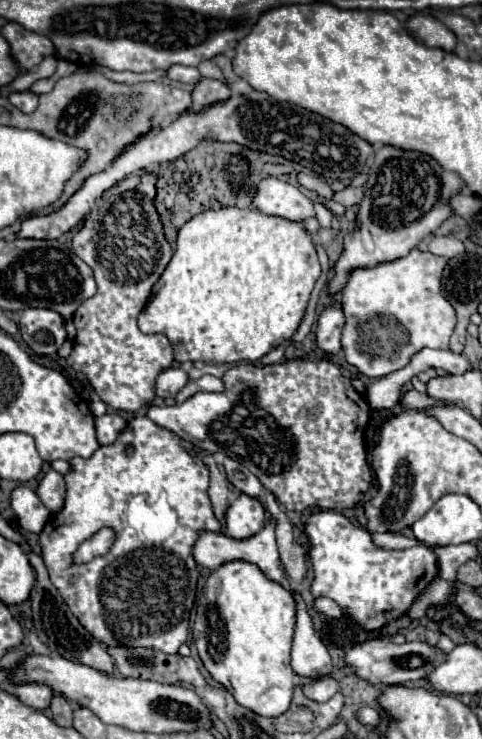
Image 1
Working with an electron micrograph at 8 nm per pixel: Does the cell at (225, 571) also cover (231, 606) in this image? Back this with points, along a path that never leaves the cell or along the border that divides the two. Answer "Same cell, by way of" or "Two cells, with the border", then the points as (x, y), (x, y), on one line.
Same cell, by way of (232, 605)

